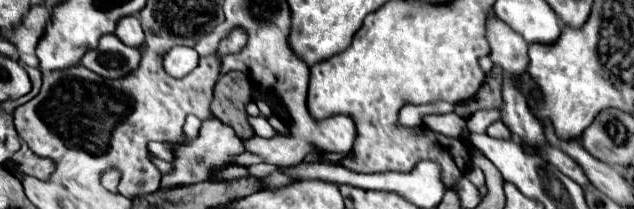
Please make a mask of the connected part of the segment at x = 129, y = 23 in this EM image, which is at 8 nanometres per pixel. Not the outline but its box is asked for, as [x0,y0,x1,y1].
[114,16,144,48]

